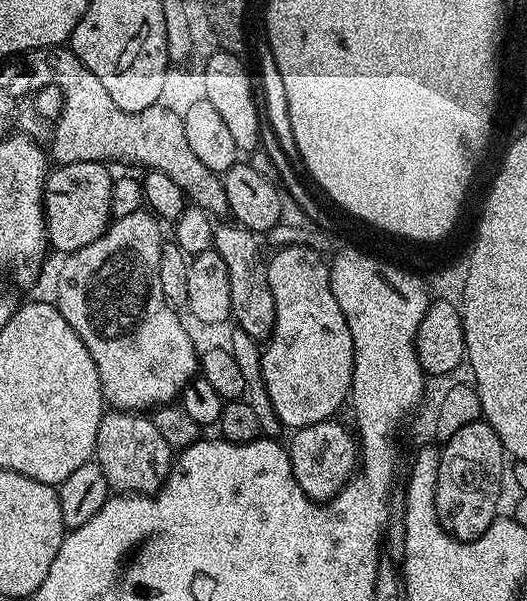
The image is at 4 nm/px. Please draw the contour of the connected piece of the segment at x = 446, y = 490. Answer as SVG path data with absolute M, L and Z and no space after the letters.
M479 421L472 425L464 425L464 429L458 430L451 439L445 440L443 447L446 448L440 451L436 459L436 474L434 477L434 518L440 521L443 532L449 535L451 540L460 543L473 543L474 539L485 533L485 531L494 524L494 520L499 518L500 515L500 511L498 511L498 498L502 495L502 459L504 460L502 442L500 441L500 437L496 437L496 433L486 422Z

